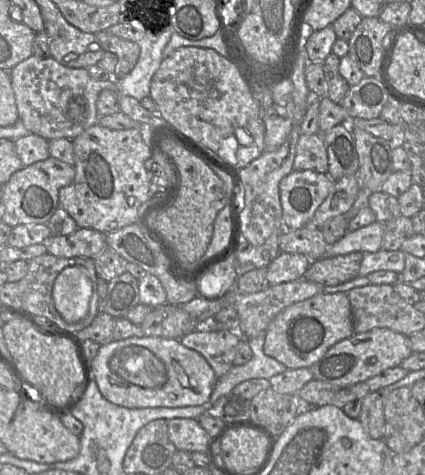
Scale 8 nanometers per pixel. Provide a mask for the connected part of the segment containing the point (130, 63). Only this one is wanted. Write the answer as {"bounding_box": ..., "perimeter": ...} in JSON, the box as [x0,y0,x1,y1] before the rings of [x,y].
{"bounding_box":[95,30,140,83],"perimeter":[[[105,30],[95,35],[105,52],[111,52],[117,56],[116,70],[112,75],[117,83],[117,79],[125,77],[136,65],[140,55],[140,47],[135,42],[112,35]]]}

